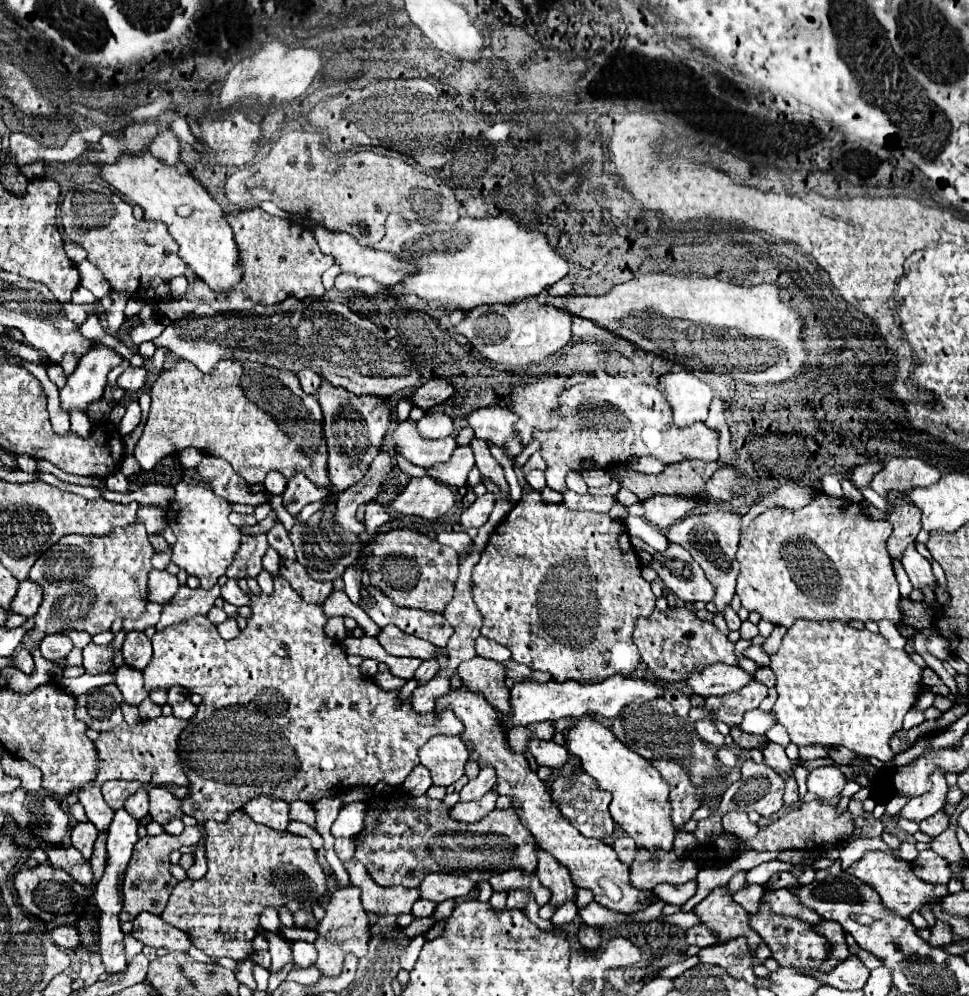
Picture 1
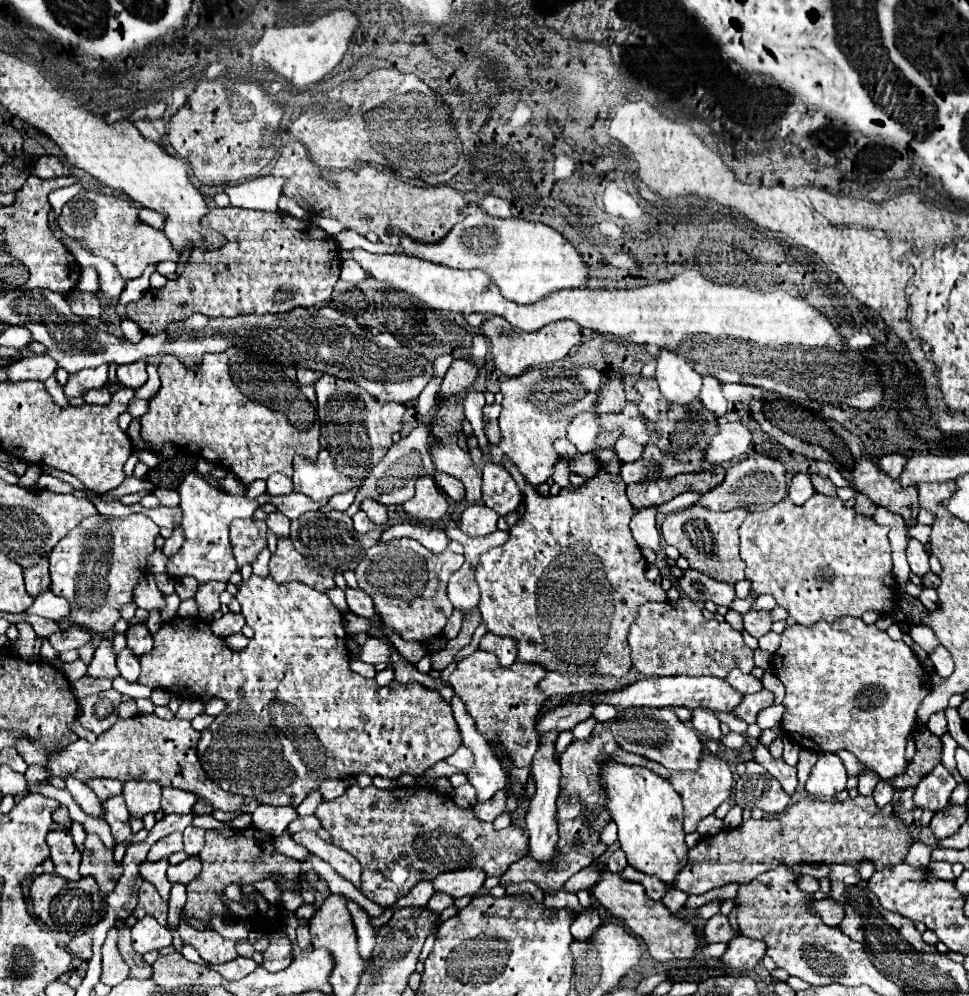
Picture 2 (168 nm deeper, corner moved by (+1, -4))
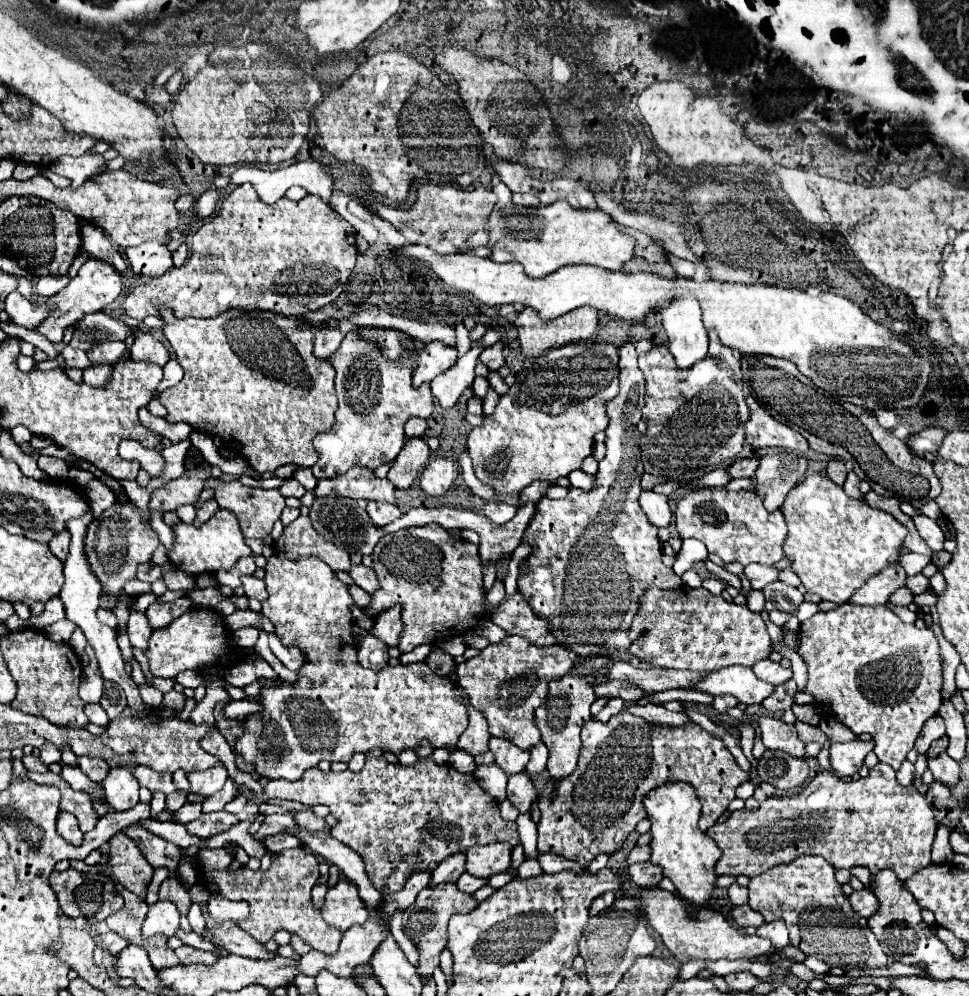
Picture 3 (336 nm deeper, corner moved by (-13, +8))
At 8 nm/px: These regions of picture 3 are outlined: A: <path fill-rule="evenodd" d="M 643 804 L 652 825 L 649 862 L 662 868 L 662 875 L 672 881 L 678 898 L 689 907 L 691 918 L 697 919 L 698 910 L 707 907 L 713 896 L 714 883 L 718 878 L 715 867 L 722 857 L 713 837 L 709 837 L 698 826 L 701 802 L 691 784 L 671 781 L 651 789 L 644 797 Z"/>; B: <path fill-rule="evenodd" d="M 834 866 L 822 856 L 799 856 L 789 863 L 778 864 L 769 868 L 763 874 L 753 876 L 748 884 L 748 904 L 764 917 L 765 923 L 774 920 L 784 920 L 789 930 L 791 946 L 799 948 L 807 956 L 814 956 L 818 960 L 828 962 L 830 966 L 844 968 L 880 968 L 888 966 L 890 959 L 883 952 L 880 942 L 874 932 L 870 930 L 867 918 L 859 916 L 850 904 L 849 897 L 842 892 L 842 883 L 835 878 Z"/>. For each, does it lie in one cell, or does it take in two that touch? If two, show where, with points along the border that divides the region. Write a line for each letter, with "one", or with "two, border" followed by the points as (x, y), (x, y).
A: one
B: one

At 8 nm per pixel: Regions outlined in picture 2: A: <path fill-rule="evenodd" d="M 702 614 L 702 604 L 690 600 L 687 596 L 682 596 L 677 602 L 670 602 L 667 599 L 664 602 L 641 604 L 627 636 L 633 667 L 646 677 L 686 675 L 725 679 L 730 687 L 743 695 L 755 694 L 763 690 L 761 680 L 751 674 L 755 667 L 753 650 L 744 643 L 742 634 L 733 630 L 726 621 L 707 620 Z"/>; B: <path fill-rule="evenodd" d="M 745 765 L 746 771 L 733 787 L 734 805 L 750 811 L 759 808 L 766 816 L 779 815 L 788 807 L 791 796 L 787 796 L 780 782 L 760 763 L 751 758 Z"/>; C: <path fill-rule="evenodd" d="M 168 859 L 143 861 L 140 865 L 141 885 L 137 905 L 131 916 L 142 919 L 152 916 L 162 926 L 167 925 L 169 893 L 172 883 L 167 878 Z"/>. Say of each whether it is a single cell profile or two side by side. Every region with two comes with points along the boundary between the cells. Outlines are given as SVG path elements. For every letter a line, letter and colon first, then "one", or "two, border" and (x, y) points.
A: two, border (750, 673), (734, 668), (725, 679)
B: one
C: two, border (143, 881), (148, 881), (167, 901)

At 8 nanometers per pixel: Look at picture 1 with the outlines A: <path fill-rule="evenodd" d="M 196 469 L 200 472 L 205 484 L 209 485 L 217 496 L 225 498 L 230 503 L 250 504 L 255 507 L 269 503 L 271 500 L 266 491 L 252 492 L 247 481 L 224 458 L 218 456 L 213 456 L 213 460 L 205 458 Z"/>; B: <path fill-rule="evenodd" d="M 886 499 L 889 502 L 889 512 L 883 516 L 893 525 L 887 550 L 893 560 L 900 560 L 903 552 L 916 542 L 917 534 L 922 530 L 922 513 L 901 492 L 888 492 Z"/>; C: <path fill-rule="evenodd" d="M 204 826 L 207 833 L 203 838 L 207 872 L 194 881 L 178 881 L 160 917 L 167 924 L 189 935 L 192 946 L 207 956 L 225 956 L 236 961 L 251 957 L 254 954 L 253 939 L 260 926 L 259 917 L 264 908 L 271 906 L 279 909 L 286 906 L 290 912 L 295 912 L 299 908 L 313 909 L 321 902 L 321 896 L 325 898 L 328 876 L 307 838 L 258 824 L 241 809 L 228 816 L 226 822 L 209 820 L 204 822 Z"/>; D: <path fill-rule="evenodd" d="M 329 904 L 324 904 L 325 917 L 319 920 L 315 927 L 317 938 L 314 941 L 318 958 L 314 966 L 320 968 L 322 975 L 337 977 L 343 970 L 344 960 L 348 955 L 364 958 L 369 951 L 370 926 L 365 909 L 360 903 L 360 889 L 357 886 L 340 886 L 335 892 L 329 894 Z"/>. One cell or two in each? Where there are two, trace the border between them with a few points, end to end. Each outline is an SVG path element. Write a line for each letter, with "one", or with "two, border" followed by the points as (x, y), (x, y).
A: one
B: one
C: one
D: one

